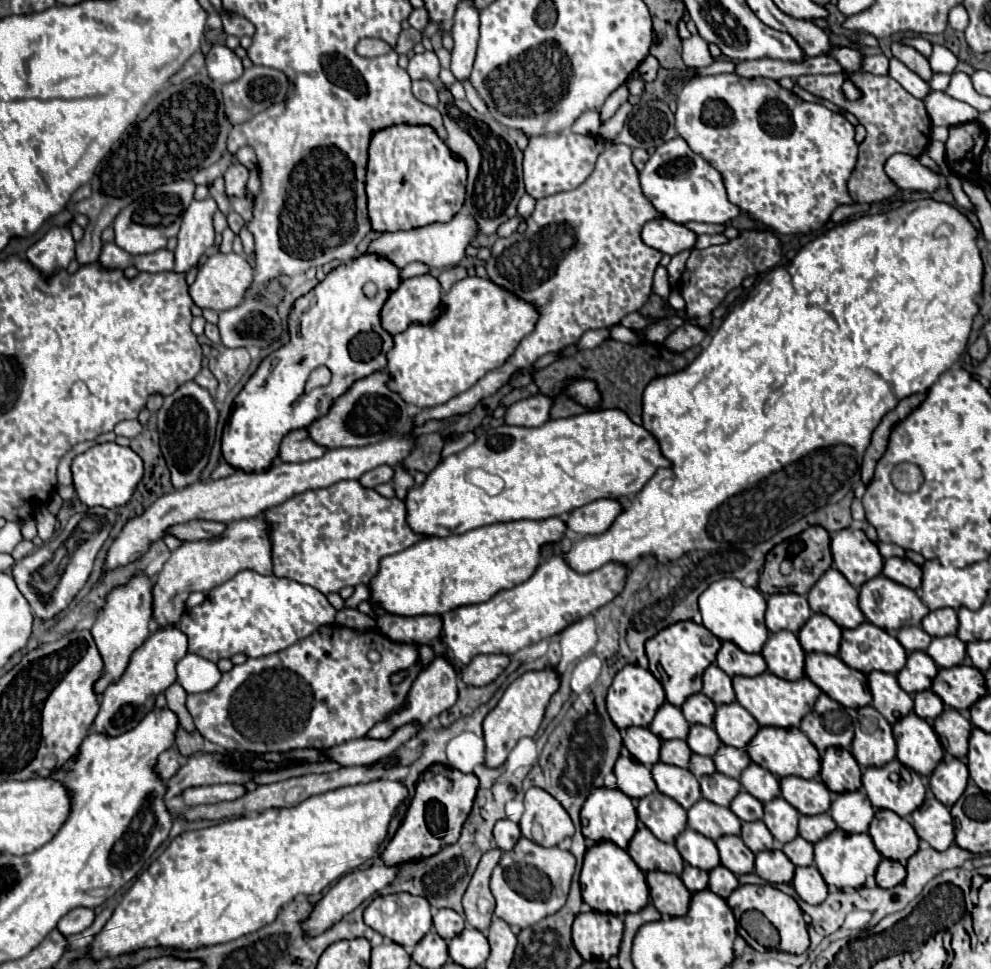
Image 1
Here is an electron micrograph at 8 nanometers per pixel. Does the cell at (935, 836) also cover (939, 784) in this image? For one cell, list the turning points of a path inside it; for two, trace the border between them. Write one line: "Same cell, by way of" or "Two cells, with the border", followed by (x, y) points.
Two cells, with the border (928, 790), (936, 797), (936, 800), (939, 800), (946, 808), (950, 809)

